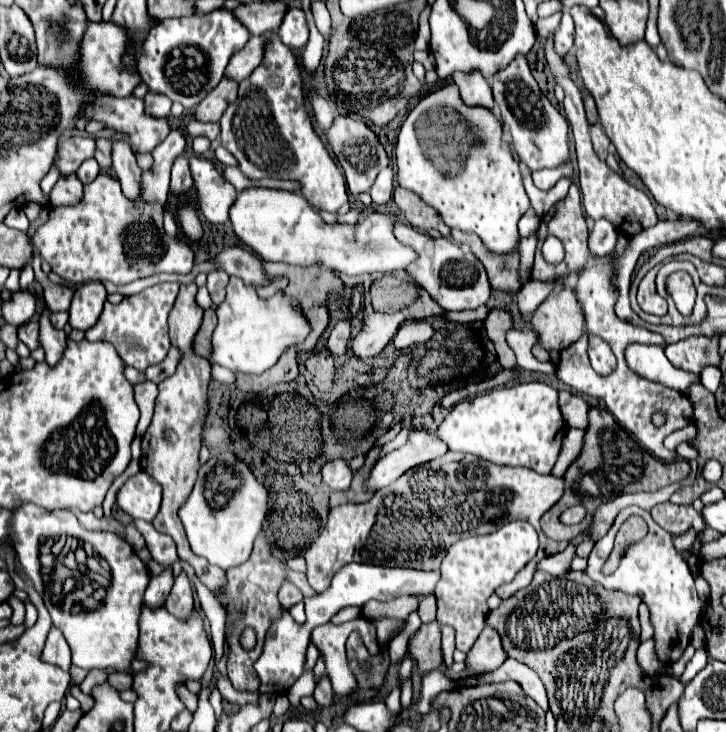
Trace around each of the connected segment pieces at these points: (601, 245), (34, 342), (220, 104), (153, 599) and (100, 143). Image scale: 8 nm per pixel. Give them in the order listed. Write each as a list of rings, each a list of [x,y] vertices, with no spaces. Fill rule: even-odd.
[[[598,220],[590,232],[588,244],[596,256],[608,256],[616,248],[616,240],[618,240],[616,228],[612,228],[608,220]]]
[[[34,316],[30,322],[18,328],[18,340],[24,342],[30,350],[36,350],[40,346],[40,324],[38,316]]]
[[[230,78],[220,80],[220,84],[202,100],[202,104],[196,106],[194,118],[198,122],[218,122],[228,104],[236,100],[236,94],[238,94],[238,82]]]
[[[164,570],[162,574],[152,576],[152,580],[150,580],[148,588],[146,588],[146,594],[144,594],[144,606],[146,606],[146,608],[164,606],[166,596],[168,596],[172,584],[174,584],[172,570]]]
[[[96,138],[96,156],[94,156],[102,168],[102,172],[110,172],[112,158],[110,158],[110,140],[108,138]]]

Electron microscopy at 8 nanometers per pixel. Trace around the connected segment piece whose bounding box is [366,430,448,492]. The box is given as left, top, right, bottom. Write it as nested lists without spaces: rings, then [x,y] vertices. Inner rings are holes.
[[[412,432],[408,442],[394,450],[392,454],[388,454],[386,458],[382,458],[380,462],[376,462],[376,466],[372,468],[368,480],[366,480],[366,490],[376,492],[384,486],[390,486],[394,480],[398,480],[406,470],[424,464],[428,460],[434,460],[438,456],[442,456],[448,448],[436,440],[436,436],[432,436],[430,432]]]

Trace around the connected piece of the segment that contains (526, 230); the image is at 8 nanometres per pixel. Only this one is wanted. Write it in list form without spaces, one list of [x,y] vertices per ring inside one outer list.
[[[530,210],[530,212],[524,214],[524,216],[520,218],[520,222],[518,222],[518,232],[520,232],[520,236],[526,238],[526,236],[534,234],[534,232],[538,230],[538,224],[540,224],[540,218],[536,216],[534,210]]]

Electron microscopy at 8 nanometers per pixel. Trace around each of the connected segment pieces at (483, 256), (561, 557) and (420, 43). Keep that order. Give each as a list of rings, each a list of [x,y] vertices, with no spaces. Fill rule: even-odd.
[[[456,230],[454,240],[462,242],[462,244],[464,242],[470,244],[470,250],[474,252],[474,256],[484,264],[492,288],[504,290],[504,292],[510,292],[510,294],[516,294],[520,290],[518,252],[514,252],[514,256],[504,256],[504,260],[500,260],[500,256],[496,256],[496,254],[492,254],[484,248],[482,240],[476,234],[462,234],[460,230]]]
[[[568,544],[568,548],[564,552],[558,552],[558,554],[542,558],[536,568],[544,570],[548,574],[554,574],[554,576],[564,576],[564,572],[570,570],[570,560],[572,558],[574,558],[574,546]]]
[[[426,8],[420,14],[420,26],[418,26],[418,38],[416,38],[416,50],[428,50],[428,40],[430,40],[430,28],[428,28],[428,16]]]

